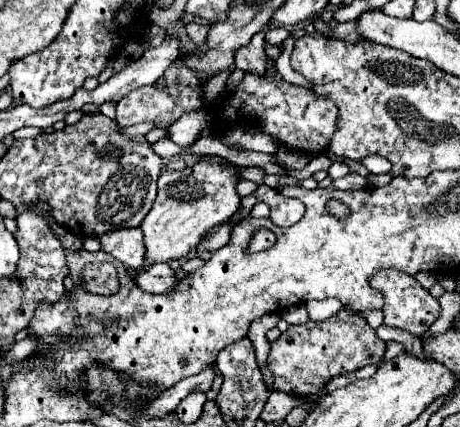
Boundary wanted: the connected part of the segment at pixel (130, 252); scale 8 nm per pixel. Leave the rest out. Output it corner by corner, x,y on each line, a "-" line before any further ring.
139,228
117,230
99,238
103,252
121,260
129,270
139,270
145,266
145,242

